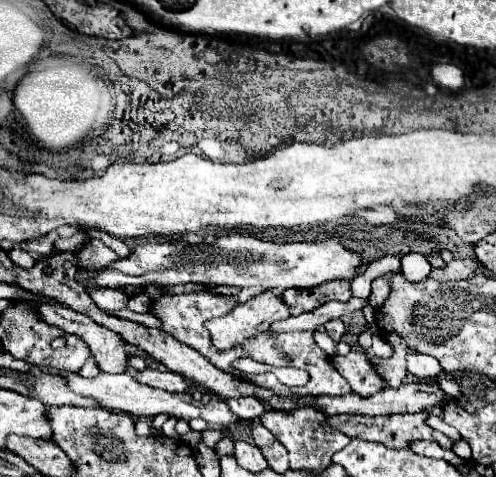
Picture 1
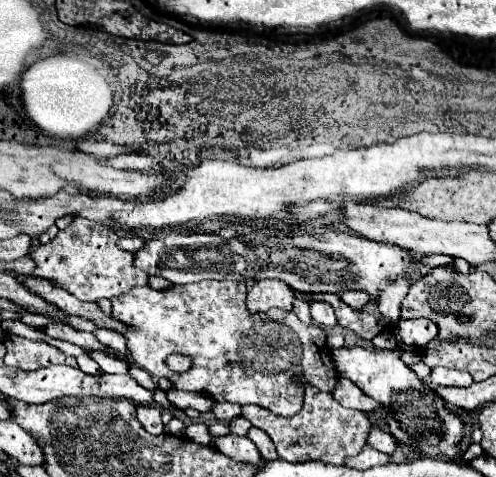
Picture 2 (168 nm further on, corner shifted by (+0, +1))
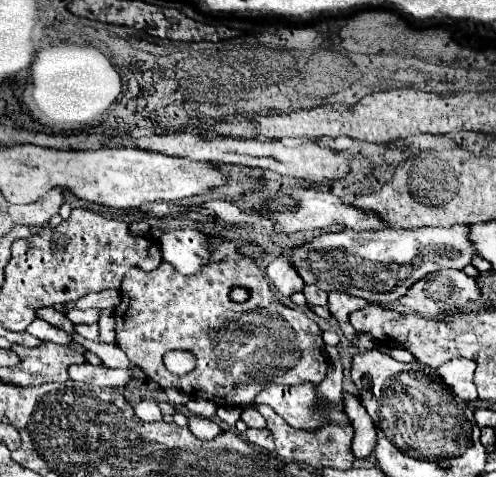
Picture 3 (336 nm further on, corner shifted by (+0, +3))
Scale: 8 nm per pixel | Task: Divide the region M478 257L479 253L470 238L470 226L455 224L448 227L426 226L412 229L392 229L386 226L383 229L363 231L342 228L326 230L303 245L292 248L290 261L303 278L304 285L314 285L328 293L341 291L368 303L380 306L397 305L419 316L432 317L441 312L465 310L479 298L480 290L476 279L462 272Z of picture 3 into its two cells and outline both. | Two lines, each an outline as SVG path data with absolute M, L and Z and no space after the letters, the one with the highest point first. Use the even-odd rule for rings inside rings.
M455 224L448 227L426 226L412 229L392 229L386 226L383 229L363 231L342 228L326 230L314 236L312 240L304 242L303 245L292 248L290 261L299 276L303 278L304 285L314 285L328 293L341 291L380 306L395 306L399 297L404 296L404 292L407 292L412 284L427 274L446 269L463 271L478 257L479 253L470 238L470 226Z
M439 270L427 274L421 280L409 287L404 296L400 296L397 306L399 308L415 312L419 316L432 317L441 312L452 313L458 310L465 310L467 306L476 301L480 296L480 290L476 279L467 276L462 270Z

